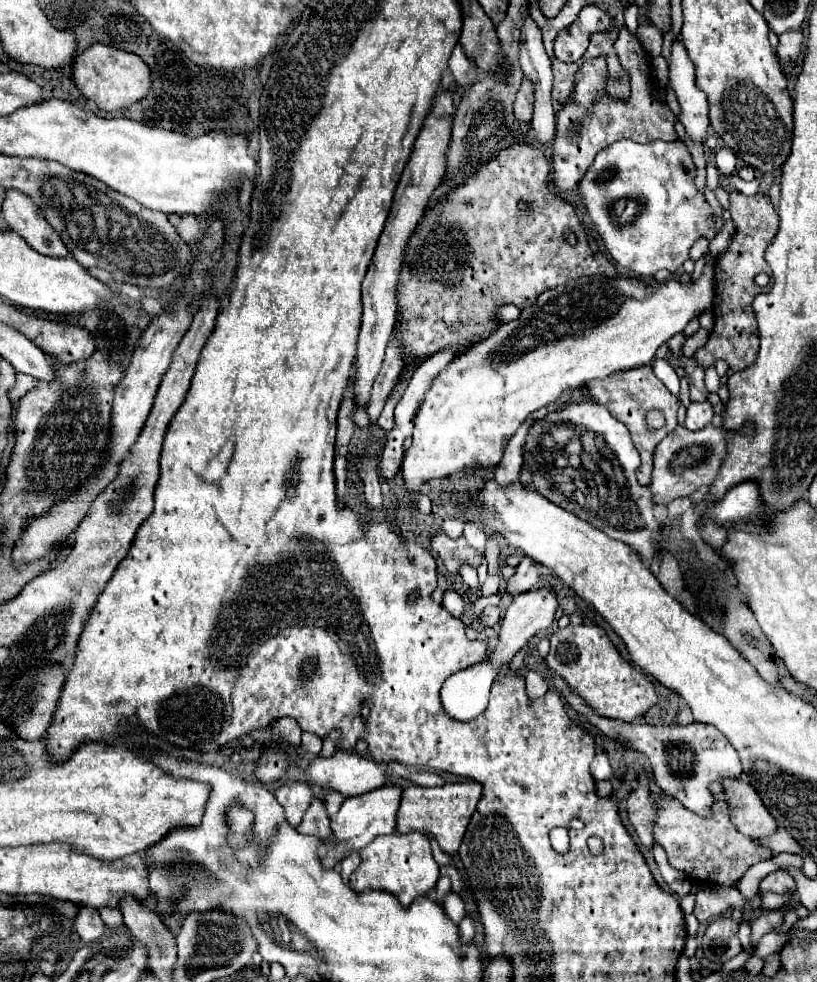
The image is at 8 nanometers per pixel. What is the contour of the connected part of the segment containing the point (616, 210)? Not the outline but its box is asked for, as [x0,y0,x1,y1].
[579,139,717,277]

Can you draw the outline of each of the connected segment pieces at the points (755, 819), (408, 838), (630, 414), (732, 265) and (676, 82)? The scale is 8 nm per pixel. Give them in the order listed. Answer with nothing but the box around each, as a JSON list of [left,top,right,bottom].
[[723,779,777,837],[351,833,439,907],[581,365,679,485],[693,193,779,371],[669,41,709,141]]

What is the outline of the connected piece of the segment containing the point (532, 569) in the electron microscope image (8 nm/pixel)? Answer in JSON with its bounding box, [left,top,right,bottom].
[507,557,543,595]

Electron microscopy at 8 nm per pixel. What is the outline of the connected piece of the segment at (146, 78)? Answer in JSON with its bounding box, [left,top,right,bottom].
[73,43,151,113]

